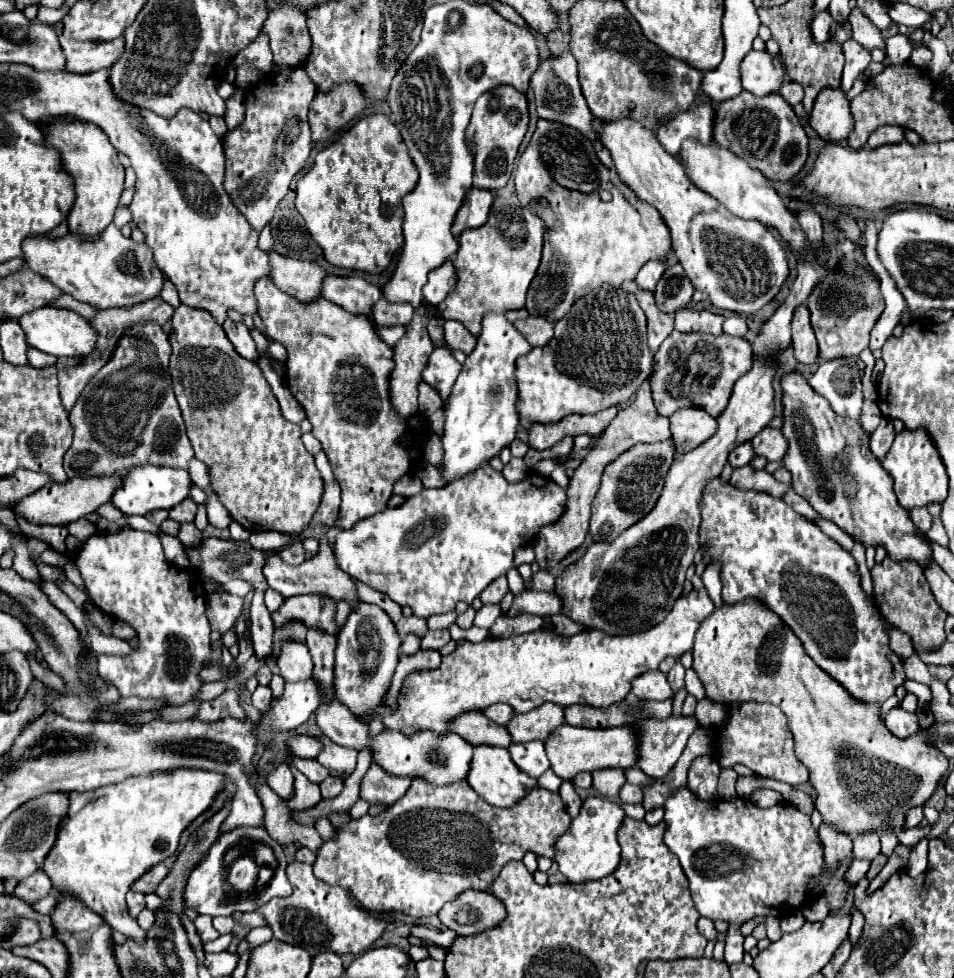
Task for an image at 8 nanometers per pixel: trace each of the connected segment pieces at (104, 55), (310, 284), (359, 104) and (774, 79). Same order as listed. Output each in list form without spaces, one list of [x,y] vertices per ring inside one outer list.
[[[60,36],[64,48],[68,72],[96,72],[108,68],[124,52],[124,40],[116,38],[110,42],[74,42]]]
[[[268,252],[270,264],[272,264],[272,282],[284,290],[286,294],[294,296],[296,300],[308,304],[322,296],[320,288],[326,278],[326,272],[314,264],[304,260],[292,260],[284,258],[278,252]]]
[[[340,84],[328,94],[316,94],[310,104],[312,142],[324,142],[364,112],[368,100],[356,84]]]
[[[766,50],[748,52],[740,64],[740,72],[744,90],[756,96],[776,94],[784,82],[784,66],[780,56],[770,56]]]

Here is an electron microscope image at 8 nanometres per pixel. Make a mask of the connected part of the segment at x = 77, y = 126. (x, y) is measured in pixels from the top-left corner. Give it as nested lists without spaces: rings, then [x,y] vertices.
[[[58,122],[44,132],[48,144],[56,146],[62,154],[64,168],[74,178],[76,200],[68,214],[68,228],[78,236],[98,236],[114,220],[120,194],[124,190],[124,166],[118,160],[118,152],[112,148],[104,132],[96,124],[84,122]]]

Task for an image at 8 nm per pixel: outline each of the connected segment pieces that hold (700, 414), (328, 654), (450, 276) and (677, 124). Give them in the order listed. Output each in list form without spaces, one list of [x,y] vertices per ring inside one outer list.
[[[684,408],[670,416],[670,430],[676,444],[676,456],[682,456],[716,432],[716,420],[702,408]]]
[[[308,630],[306,644],[314,662],[314,680],[320,688],[330,688],[334,678],[334,650],[336,650],[336,636],[324,634],[320,630]]]
[[[446,260],[442,266],[438,266],[436,270],[432,270],[428,274],[428,284],[424,286],[422,294],[424,294],[424,300],[430,304],[430,306],[438,306],[456,286],[456,270],[452,266],[450,260]]]
[[[700,104],[696,108],[690,108],[688,112],[682,112],[668,126],[660,126],[656,134],[660,144],[676,156],[682,140],[686,140],[688,136],[700,140],[702,144],[708,144],[712,140],[712,122],[714,104]]]

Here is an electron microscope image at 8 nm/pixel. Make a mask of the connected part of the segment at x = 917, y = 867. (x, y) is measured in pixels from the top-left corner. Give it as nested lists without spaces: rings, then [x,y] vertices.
[[[922,838],[914,846],[914,850],[910,852],[910,858],[908,858],[908,872],[910,872],[910,876],[922,874],[922,870],[926,870],[926,864],[928,864],[928,838]]]

